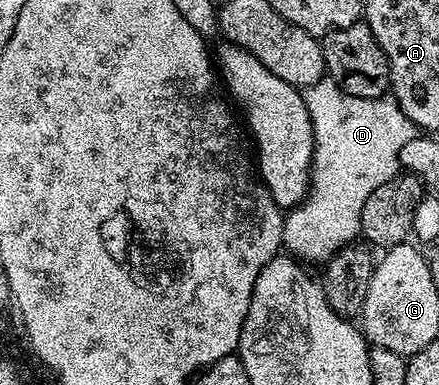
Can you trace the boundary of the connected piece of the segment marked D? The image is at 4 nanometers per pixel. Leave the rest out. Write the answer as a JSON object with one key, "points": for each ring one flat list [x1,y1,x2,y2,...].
{"points":[[328,77,307,88,303,97,314,133,312,170,304,202,285,214,284,247,297,260,324,261,360,235,360,214,366,197,401,170,402,145,417,138,418,128,402,113,395,99,354,97]]}

